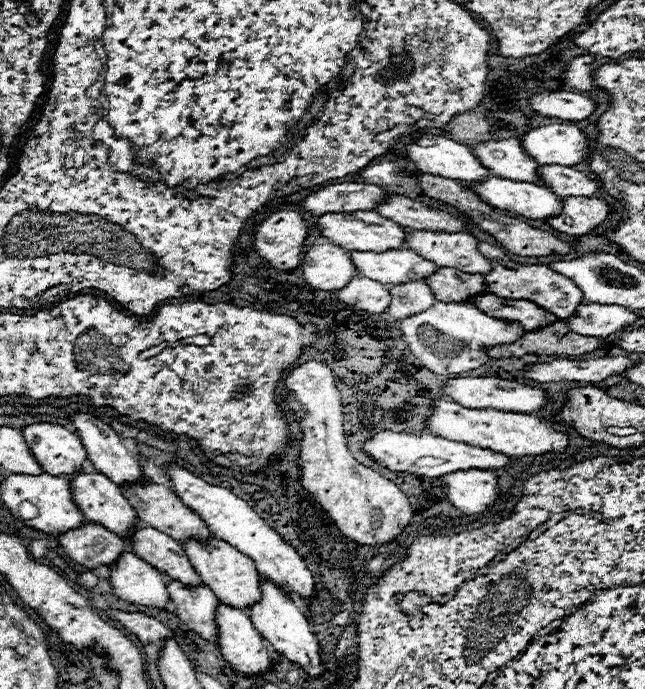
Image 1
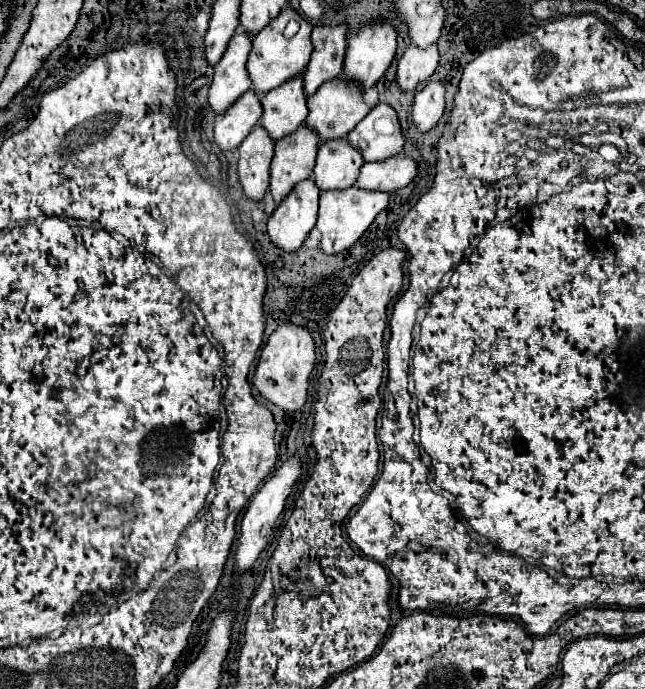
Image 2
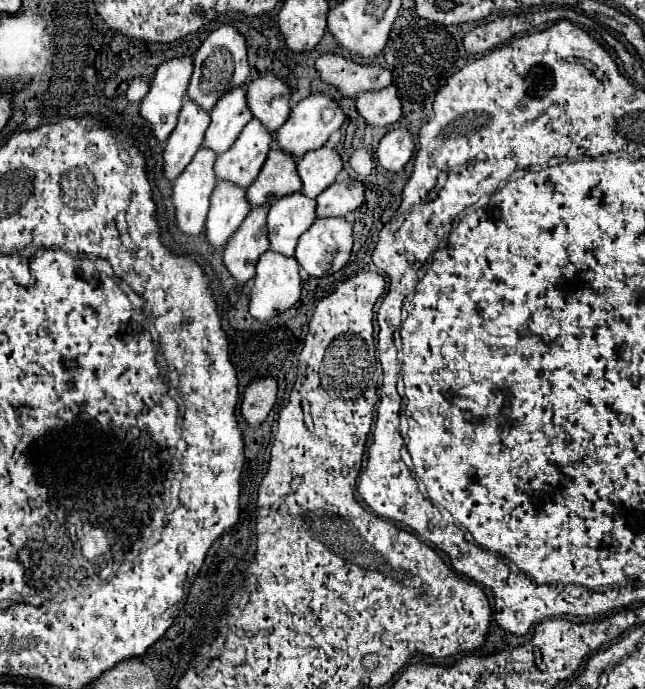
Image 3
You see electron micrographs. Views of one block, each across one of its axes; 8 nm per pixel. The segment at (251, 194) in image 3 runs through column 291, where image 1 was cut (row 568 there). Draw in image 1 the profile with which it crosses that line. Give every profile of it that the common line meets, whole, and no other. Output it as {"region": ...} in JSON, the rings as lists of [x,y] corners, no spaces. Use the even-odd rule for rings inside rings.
{"region":[[[148,526],[138,528],[132,538],[132,548],[136,556],[142,556],[142,560],[154,564],[154,568],[170,580],[180,580],[186,586],[202,586],[202,580],[190,564],[182,544],[172,540],[168,534]]]}

